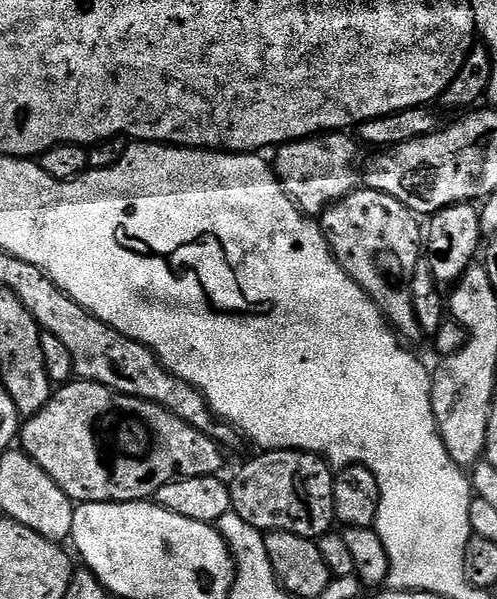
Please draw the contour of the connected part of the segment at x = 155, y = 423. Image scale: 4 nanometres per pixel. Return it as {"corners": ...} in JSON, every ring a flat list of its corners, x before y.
{"corners":[[71,379,51,395,48,406,40,414,29,417,20,428,20,448,51,476,69,500,78,504,127,504,133,500,149,501,155,492,173,480,217,476,223,470,223,445,196,430,188,422,176,418,167,408,114,392,108,386,91,380]]}

